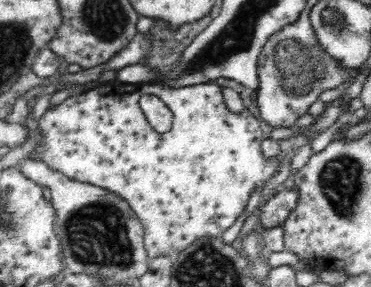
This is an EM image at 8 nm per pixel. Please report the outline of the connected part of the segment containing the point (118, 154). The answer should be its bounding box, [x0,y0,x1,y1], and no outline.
[36,80,284,259]

